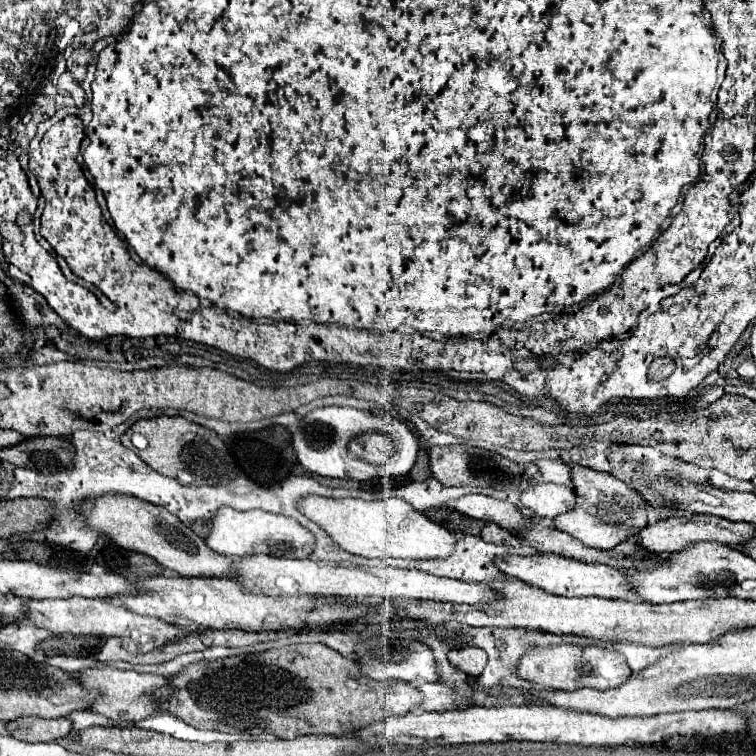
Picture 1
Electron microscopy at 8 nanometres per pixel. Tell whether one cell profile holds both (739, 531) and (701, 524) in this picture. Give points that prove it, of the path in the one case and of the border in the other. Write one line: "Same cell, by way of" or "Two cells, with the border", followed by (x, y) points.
Same cell, by way of (737, 535), (723, 535)

